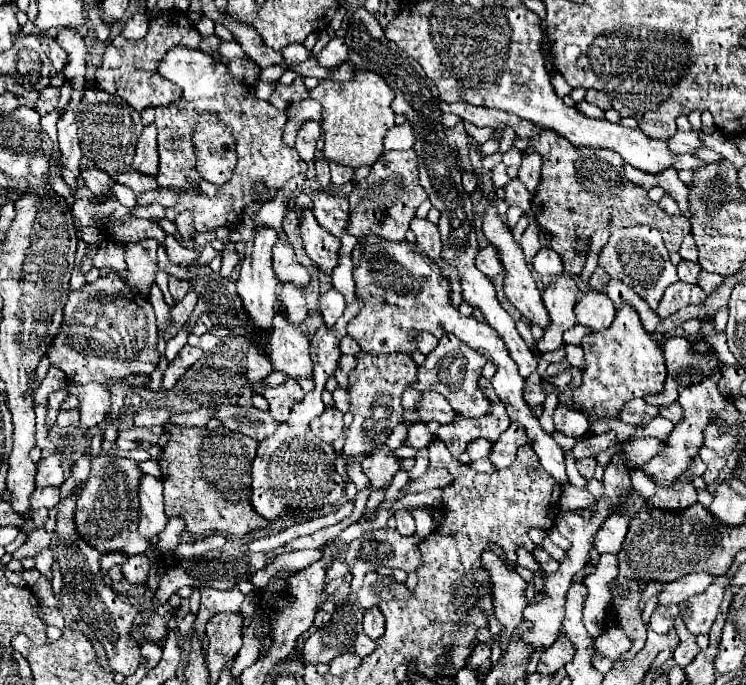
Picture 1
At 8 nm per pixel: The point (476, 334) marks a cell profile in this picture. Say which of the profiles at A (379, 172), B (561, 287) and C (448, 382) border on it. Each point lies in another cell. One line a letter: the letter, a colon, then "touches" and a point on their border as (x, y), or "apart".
A: touches (395, 241)
B: apart
C: touches (465, 343)

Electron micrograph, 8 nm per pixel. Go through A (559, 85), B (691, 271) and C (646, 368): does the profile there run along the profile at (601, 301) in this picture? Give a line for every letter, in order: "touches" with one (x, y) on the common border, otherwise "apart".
A: apart
B: apart
C: touches (605, 328)

